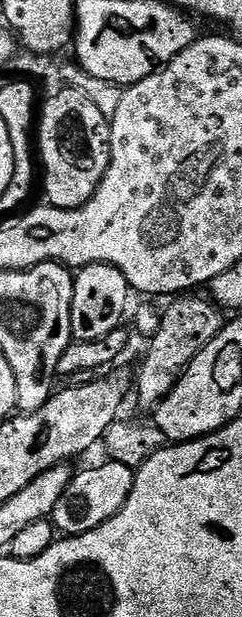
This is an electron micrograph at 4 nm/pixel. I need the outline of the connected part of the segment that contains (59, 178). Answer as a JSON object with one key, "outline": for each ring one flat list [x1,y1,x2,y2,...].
{"outline":[[59,88,59,91,44,106,42,103,41,117,37,122,37,154,41,159,41,182,43,178,43,190,47,193,46,201,62,210,84,206,93,196,93,192,97,192,109,168,111,123,105,116,101,116,101,108,97,108,97,104,89,100,89,96,70,88]]}

